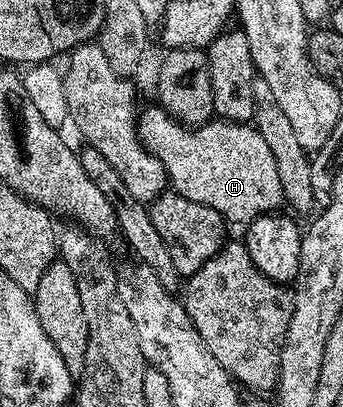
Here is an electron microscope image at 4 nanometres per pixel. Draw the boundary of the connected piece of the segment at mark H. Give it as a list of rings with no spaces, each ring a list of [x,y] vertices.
[[[153,107],[137,113],[138,138],[158,161],[161,171],[166,171],[174,187],[171,189],[177,195],[208,206],[213,212],[219,212],[223,221],[235,220],[241,226],[283,207],[276,158],[272,158],[268,142],[260,138],[253,123],[212,118],[207,124],[187,126],[165,108]]]

